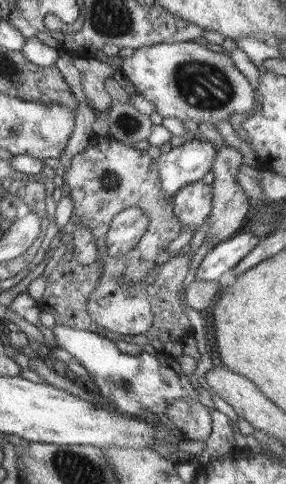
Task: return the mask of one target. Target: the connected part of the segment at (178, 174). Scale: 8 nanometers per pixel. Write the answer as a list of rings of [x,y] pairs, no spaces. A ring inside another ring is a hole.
[[[192,139],[184,145],[171,148],[167,153],[161,154],[156,158],[156,164],[160,175],[160,186],[166,196],[173,197],[181,186],[201,181],[205,173],[211,171],[214,157],[218,149],[206,140]]]

